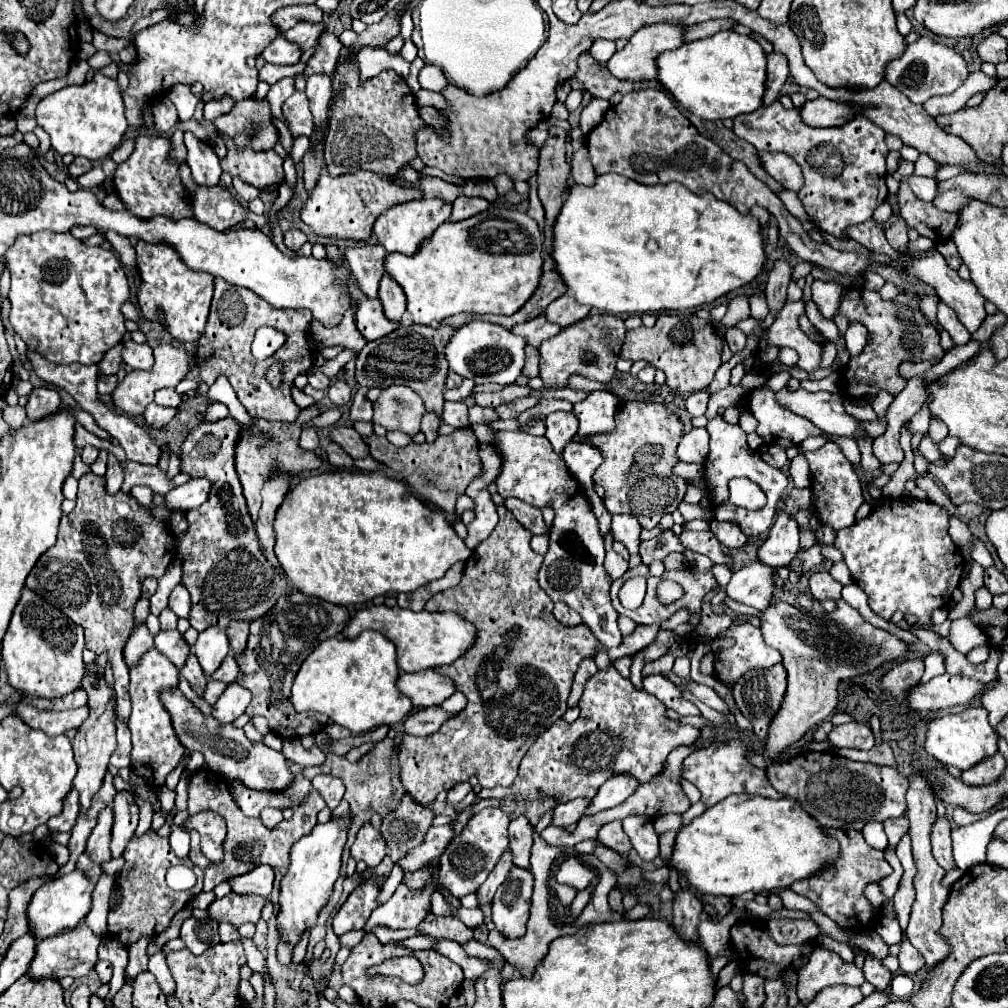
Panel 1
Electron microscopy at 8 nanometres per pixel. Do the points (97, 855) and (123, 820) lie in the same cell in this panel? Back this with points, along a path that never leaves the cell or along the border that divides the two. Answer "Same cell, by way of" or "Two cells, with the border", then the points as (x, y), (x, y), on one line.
Two cells, with the border (111, 806), (113, 807), (114, 812), (114, 824), (112, 827), (110, 845), (111, 858)

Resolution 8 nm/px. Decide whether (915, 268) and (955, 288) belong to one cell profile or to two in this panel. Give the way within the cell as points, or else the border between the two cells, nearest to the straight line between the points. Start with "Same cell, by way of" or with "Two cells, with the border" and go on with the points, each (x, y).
Same cell, by way of (935, 272)

